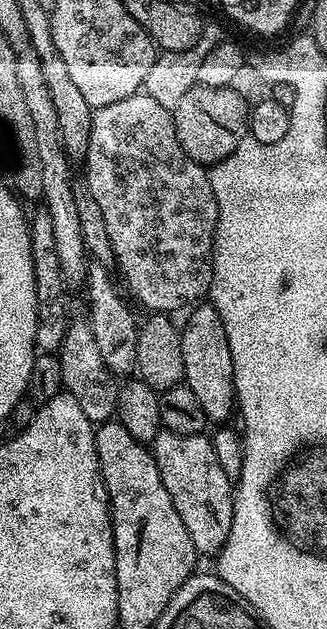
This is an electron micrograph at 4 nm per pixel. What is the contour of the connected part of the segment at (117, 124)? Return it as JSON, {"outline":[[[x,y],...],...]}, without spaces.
{"outline":[[[147,94],[122,98],[122,102],[110,102],[110,106],[95,109],[90,129],[89,148],[83,156],[82,165],[84,165],[85,174],[88,175],[86,187],[98,202],[99,209],[102,210],[103,221],[106,222],[110,243],[116,255],[115,267],[124,275],[124,284],[128,287],[129,292],[127,295],[129,297],[132,295],[142,307],[149,308],[147,311],[152,314],[173,314],[172,312],[178,311],[179,308],[187,309],[189,306],[195,305],[207,293],[212,281],[212,239],[216,233],[218,206],[214,198],[209,169],[203,164],[194,162],[194,158],[190,158],[178,142],[173,113]]]}

